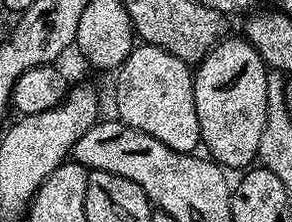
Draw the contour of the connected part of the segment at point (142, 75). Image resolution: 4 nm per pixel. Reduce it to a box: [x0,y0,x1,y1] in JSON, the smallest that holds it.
[115,43,201,153]

